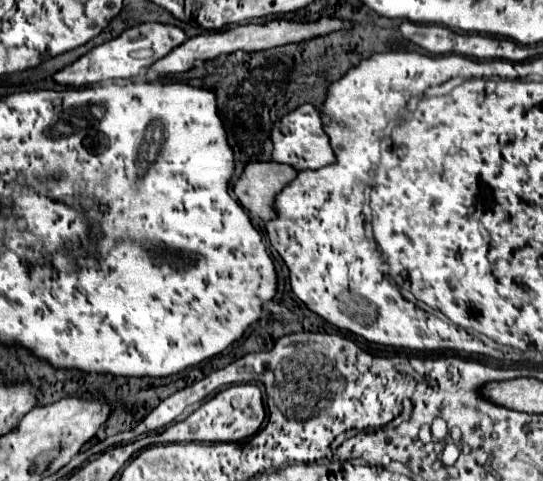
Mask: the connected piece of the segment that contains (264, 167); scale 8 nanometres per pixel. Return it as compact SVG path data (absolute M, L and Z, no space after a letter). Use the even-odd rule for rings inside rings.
M266 161L266 163L248 163L244 173L234 183L232 191L240 205L262 221L274 217L274 197L296 177L296 171L288 165Z

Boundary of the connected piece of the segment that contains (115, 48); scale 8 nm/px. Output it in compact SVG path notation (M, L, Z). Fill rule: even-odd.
M142 23L142 25L122 31L116 39L94 47L92 51L88 51L80 59L76 59L72 65L54 73L52 79L58 85L66 85L66 87L74 87L74 89L86 87L86 85L96 85L96 83L108 81L108 79L130 79L130 77L142 73L144 69L148 69L152 63L156 63L164 55L168 55L174 47L178 47L184 41L186 41L184 31L174 25Z

